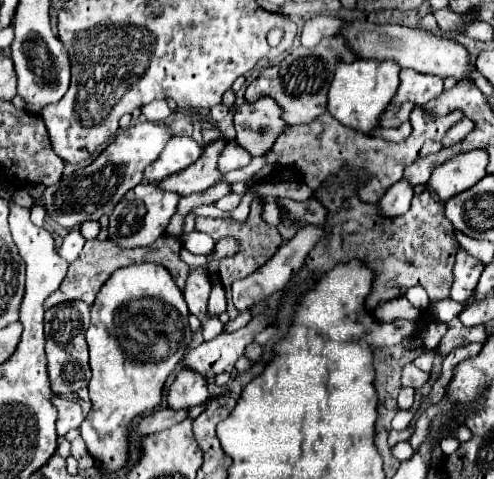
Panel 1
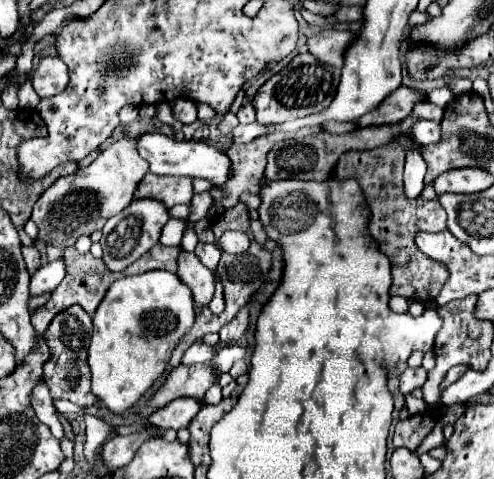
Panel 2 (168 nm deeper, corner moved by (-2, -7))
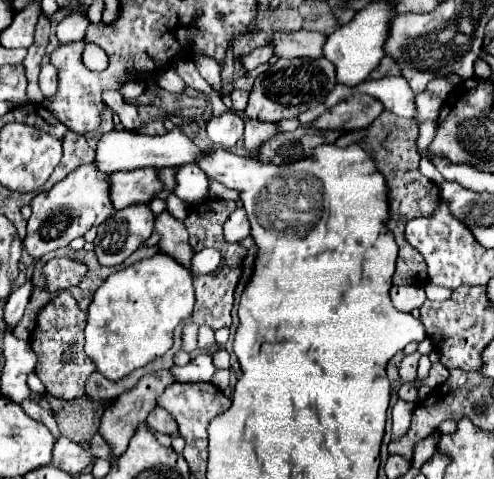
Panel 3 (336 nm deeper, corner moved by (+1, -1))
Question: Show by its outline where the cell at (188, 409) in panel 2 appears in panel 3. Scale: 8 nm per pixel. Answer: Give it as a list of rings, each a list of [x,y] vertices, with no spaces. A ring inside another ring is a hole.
[[[158,406],[150,412],[146,424],[148,424],[152,430],[160,432],[160,434],[172,434],[172,432],[178,430],[176,420],[174,420],[174,418],[164,410],[164,408],[158,408]]]

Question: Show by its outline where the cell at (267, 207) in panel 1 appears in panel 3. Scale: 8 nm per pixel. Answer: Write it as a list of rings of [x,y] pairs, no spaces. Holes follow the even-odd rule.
[[[238,202],[238,208],[228,216],[228,220],[224,222],[222,228],[224,228],[226,242],[240,242],[250,234],[250,224],[248,224],[246,212],[240,206],[240,202]]]

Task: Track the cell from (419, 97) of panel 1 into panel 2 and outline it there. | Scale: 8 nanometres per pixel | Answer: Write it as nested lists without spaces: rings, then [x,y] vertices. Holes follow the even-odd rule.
[[[401,86],[395,92],[391,92],[391,96],[387,96],[373,112],[361,116],[355,122],[359,126],[373,126],[373,124],[381,126],[381,124],[401,122],[403,118],[407,118],[411,114],[411,106],[417,104],[419,100],[425,100],[425,92]]]

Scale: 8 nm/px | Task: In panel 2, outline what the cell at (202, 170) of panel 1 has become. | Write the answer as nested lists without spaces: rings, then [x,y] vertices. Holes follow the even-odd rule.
[[[147,174],[139,184],[135,198],[161,200],[167,208],[173,208],[175,204],[189,204],[193,198],[193,180],[187,176],[173,178]]]

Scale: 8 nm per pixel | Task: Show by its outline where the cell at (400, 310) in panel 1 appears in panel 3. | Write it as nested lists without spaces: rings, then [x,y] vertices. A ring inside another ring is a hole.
[[[392,286],[390,296],[394,302],[394,308],[402,312],[412,312],[414,308],[420,308],[426,300],[424,288],[420,286]]]

